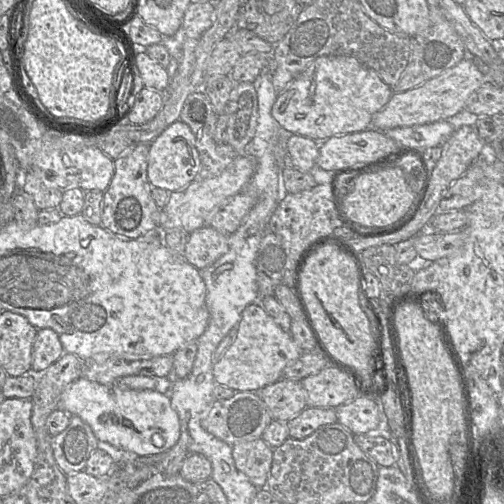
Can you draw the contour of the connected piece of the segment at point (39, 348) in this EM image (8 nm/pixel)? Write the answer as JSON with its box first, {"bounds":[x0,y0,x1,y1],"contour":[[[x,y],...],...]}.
{"bounds":[31,328,65,375],"contour":[[[49,328],[38,329],[33,344],[31,373],[39,375],[65,353],[59,336]]]}

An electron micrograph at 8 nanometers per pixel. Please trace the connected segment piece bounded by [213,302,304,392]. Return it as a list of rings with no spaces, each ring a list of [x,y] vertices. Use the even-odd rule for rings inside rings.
[[[254,302],[242,312],[235,341],[213,365],[214,381],[237,392],[259,391],[280,380],[286,366],[295,362],[303,352],[291,334],[283,330],[259,302]]]

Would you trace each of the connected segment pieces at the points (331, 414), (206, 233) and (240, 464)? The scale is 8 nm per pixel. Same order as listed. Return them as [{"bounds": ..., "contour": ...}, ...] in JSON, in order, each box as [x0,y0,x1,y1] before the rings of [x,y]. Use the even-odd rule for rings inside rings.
[{"bounds":[287,406,338,440],"contour":[[[307,406],[287,422],[289,437],[297,440],[304,439],[319,427],[336,422],[338,418],[335,409]]]},{"bounds":[183,226,228,270],"contour":[[[210,226],[199,228],[190,233],[183,257],[198,270],[203,270],[228,251],[228,236]]]},{"bounds":[232,437,273,488],"contour":[[[262,437],[234,444],[232,456],[239,471],[257,488],[265,488],[272,464],[273,448]]]}]

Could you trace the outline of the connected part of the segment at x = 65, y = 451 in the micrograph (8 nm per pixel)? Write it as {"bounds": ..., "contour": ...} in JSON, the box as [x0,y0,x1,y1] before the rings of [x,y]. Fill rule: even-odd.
{"bounds":[51,415,98,476],"contour":[[[71,415],[67,428],[52,437],[51,447],[57,465],[68,476],[85,469],[98,442],[91,427],[80,417]]]}

